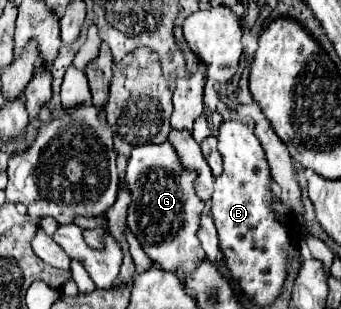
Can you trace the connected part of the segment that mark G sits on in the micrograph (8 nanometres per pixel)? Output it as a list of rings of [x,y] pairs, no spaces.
[[[169,142],[137,146],[129,156],[129,166],[127,166],[127,188],[131,190],[131,204],[127,212],[129,230],[135,234],[141,248],[155,262],[155,266],[167,272],[175,272],[181,280],[187,278],[205,260],[205,252],[197,238],[197,230],[201,226],[199,220],[205,202],[195,192],[195,180],[197,180],[197,172],[183,168],[181,158],[177,156],[175,148]]]

